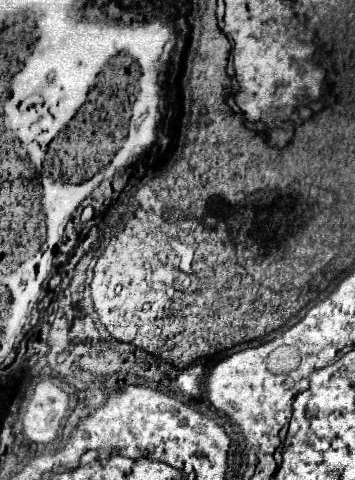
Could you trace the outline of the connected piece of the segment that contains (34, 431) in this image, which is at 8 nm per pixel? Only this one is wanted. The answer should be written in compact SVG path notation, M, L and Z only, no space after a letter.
M38 381L24 413L24 435L34 443L52 443L68 413L68 393L52 381Z

